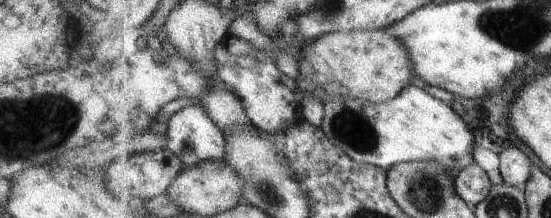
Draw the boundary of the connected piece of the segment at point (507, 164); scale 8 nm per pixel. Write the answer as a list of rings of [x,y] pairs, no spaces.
[[[506,148],[500,153],[500,174],[503,182],[525,190],[533,171],[531,158],[519,148]]]

